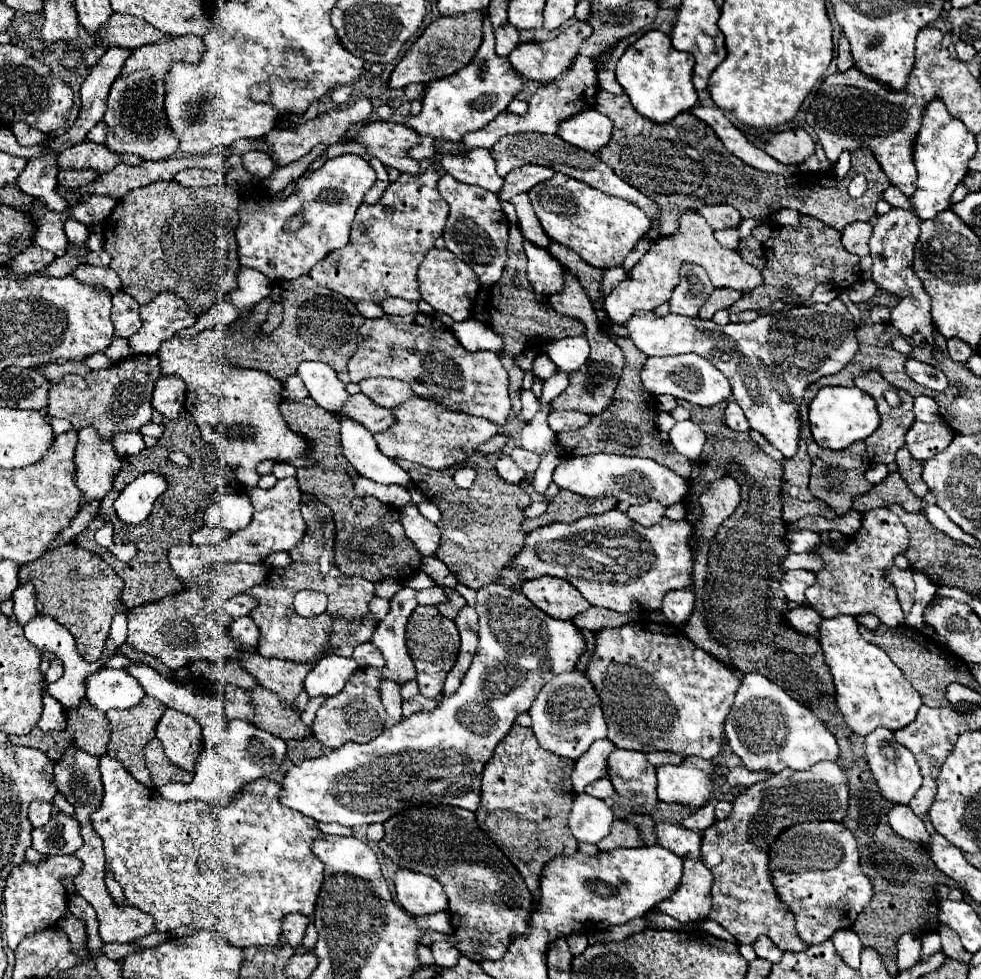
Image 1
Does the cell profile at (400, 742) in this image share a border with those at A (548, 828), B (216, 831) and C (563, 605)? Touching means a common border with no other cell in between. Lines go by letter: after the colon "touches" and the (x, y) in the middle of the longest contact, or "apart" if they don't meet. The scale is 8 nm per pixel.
A: touches (487, 762)
B: touches (292, 808)
C: touches (543, 610)

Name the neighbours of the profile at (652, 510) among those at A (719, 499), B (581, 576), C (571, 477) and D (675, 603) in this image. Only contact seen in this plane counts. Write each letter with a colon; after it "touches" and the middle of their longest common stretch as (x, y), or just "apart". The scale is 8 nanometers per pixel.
A: apart
B: touches (642, 524)
C: touches (651, 500)
D: apart

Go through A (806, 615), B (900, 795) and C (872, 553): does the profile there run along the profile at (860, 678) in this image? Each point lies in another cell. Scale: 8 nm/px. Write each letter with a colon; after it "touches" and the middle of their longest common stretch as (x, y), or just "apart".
A: touches (818, 627)
B: touches (883, 726)
C: touches (839, 615)

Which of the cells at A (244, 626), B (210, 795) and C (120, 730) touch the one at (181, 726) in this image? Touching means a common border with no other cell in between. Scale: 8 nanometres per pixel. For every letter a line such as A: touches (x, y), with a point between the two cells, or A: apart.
A: apart
B: touches (199, 726)
C: touches (158, 722)

